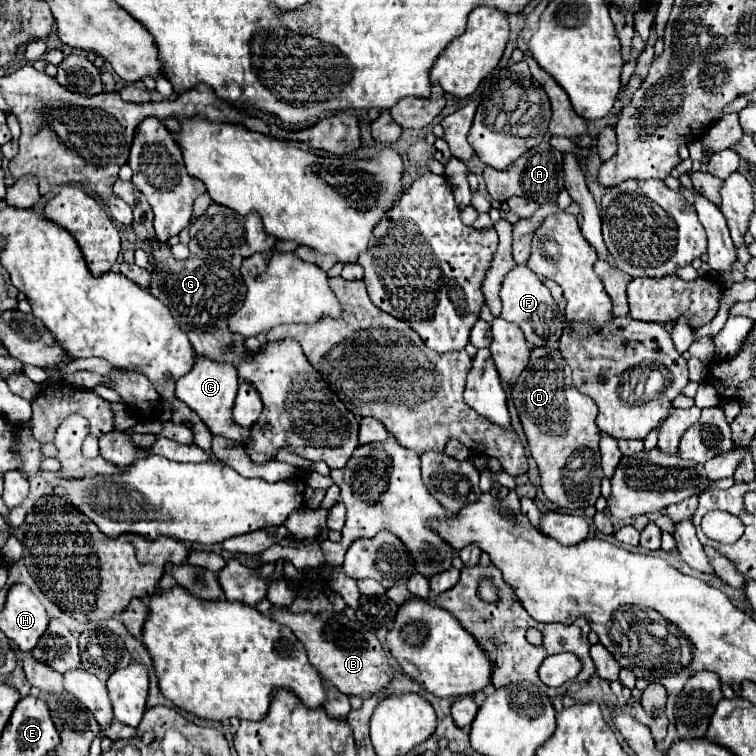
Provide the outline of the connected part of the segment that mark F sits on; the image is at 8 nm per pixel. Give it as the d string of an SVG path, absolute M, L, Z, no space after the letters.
M516 266L506 274L502 288L500 288L500 298L502 298L500 316L504 320L516 322L522 328L530 346L552 346L560 338L564 324L558 316L560 312L558 304L552 300L550 290L542 284L542 280L528 266Z

